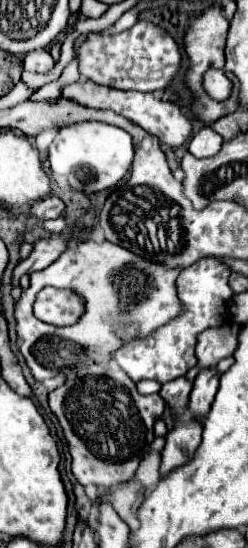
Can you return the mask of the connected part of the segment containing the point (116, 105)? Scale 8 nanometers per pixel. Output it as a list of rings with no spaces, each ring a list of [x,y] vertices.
[[[78,80],[76,84],[70,84],[64,88],[62,96],[66,98],[74,98],[76,102],[88,106],[88,108],[96,108],[96,110],[112,110],[116,114],[122,114],[124,118],[132,120],[134,124],[142,126],[146,132],[150,132],[152,136],[156,136],[160,142],[164,142],[166,146],[182,146],[190,134],[192,134],[192,122],[190,118],[186,118],[182,114],[182,110],[166,100],[160,100],[156,94],[144,94],[144,92],[124,92],[124,90],[114,90],[90,80]]]

